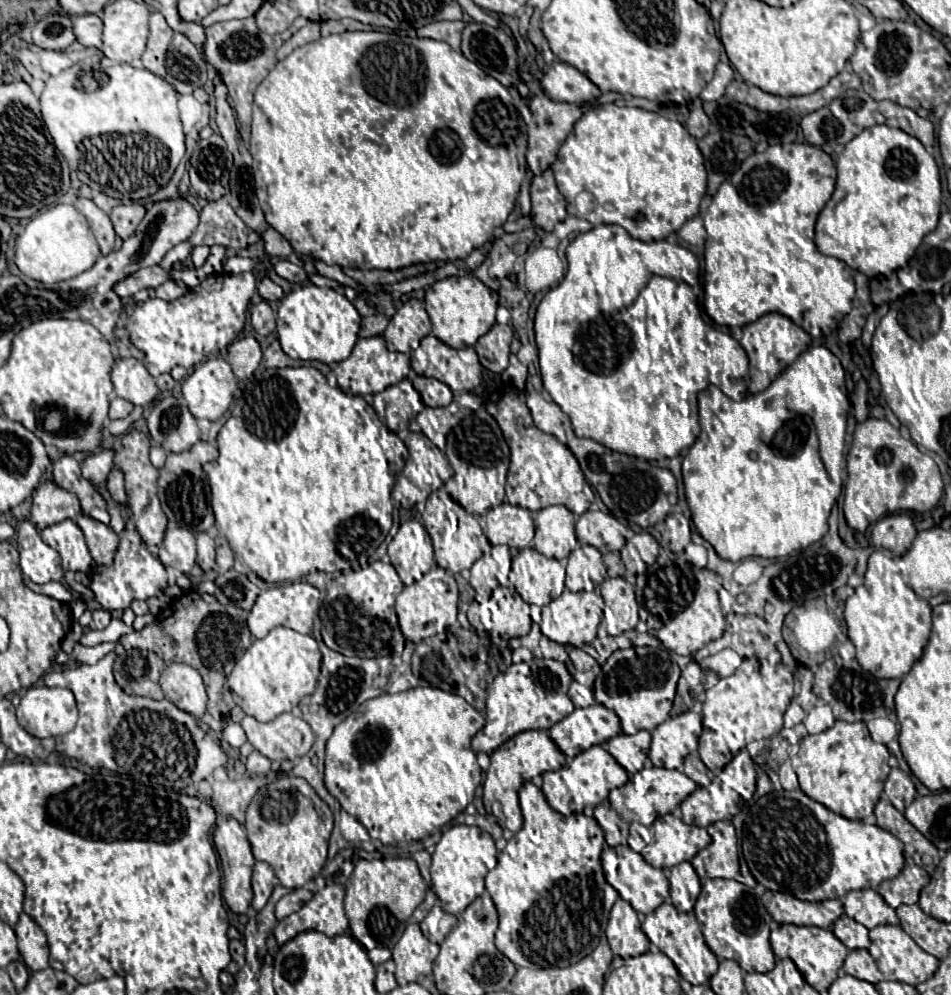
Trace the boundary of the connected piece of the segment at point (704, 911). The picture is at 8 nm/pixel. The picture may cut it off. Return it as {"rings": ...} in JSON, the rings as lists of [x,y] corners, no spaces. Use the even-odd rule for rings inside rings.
{"rings":[[[707,879],[695,903],[695,915],[705,943],[719,959],[733,959],[749,973],[767,973],[775,967],[775,955],[769,945],[769,925],[773,919],[751,887],[731,879]]]}

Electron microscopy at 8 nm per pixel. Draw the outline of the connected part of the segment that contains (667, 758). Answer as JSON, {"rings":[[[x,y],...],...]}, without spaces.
{"rings":[[[693,711],[669,717],[653,731],[649,759],[655,767],[679,769],[683,759],[697,749],[702,729],[701,715]]]}

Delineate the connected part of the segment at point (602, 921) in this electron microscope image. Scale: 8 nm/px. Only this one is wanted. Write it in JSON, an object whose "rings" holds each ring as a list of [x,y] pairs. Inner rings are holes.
{"rings":[[[525,783],[519,789],[519,803],[523,811],[523,829],[507,841],[507,847],[497,857],[497,867],[485,877],[485,887],[499,911],[495,945],[519,967],[569,967],[597,947],[607,927],[611,907],[603,903],[607,881],[601,869],[605,837],[593,817],[585,817],[583,813],[563,817],[551,809],[543,791],[533,783]]]}

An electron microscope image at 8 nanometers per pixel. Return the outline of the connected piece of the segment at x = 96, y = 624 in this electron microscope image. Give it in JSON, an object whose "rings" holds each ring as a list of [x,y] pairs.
{"rings":[[[97,609],[97,611],[93,611],[93,621],[91,621],[91,629],[105,629],[107,625],[109,625],[109,621],[111,621],[111,613],[109,611],[105,611],[105,609]]]}

